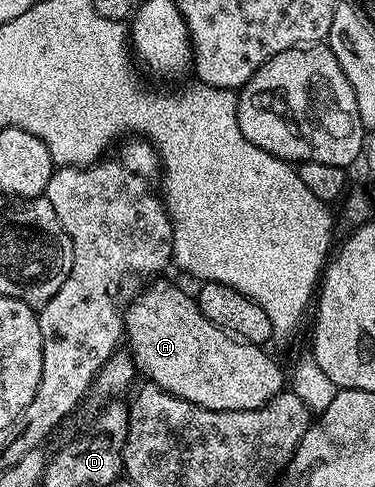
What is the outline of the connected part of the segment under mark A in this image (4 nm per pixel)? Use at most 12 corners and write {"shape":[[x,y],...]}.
{"shape":[[172,283],[124,314],[137,372],[215,411],[265,407],[286,375]]}

